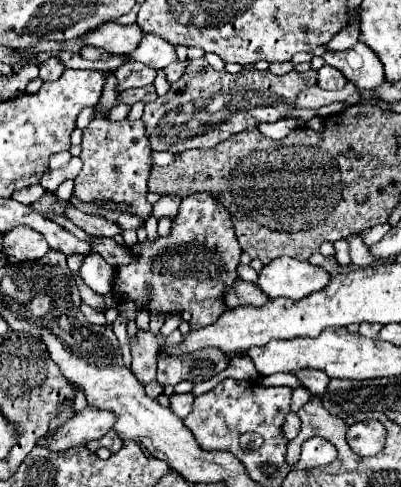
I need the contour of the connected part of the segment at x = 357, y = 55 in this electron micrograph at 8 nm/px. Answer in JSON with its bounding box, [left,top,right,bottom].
[322,42,384,102]

